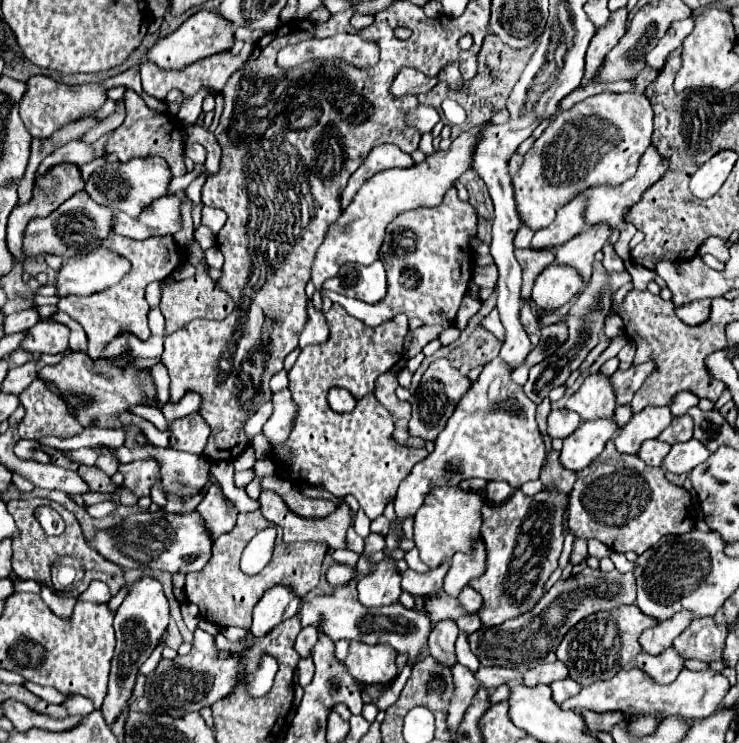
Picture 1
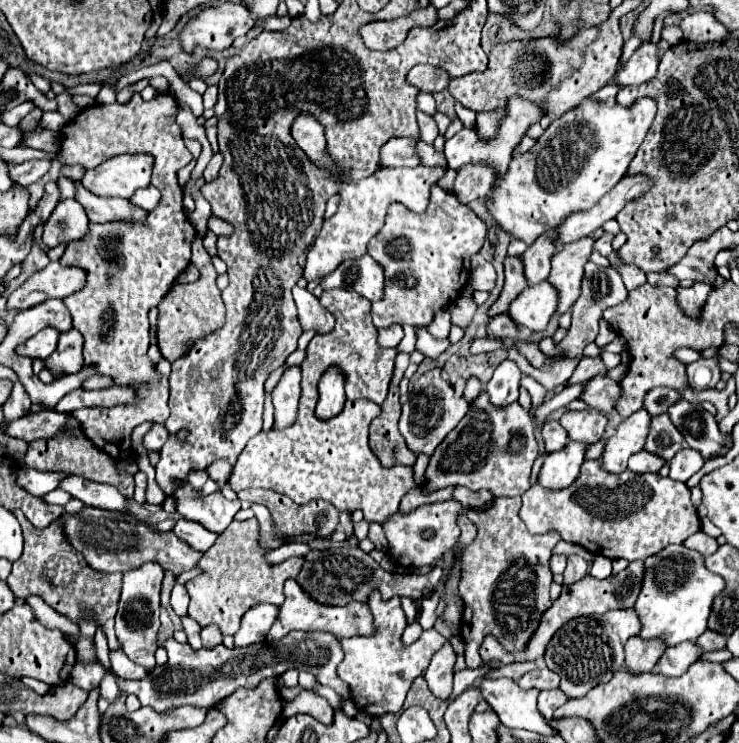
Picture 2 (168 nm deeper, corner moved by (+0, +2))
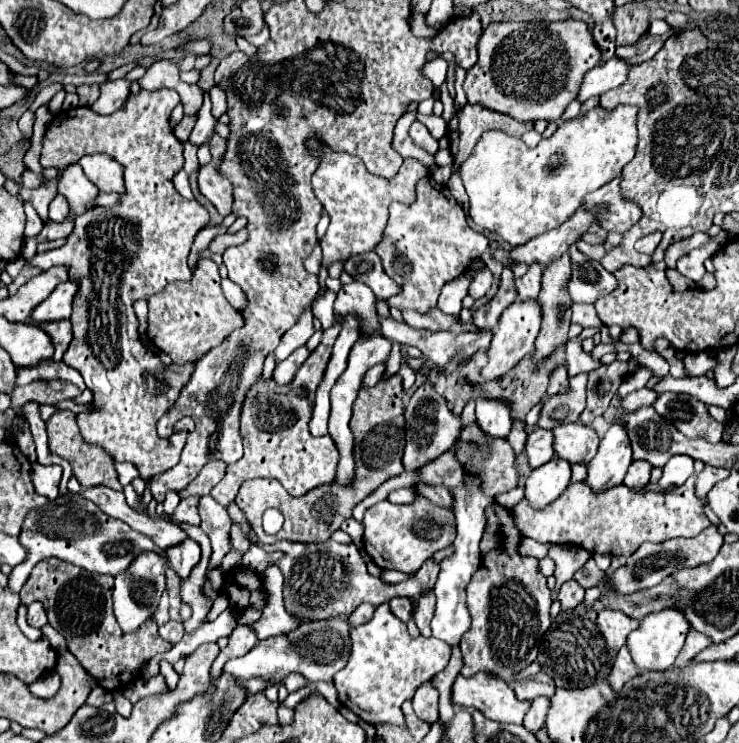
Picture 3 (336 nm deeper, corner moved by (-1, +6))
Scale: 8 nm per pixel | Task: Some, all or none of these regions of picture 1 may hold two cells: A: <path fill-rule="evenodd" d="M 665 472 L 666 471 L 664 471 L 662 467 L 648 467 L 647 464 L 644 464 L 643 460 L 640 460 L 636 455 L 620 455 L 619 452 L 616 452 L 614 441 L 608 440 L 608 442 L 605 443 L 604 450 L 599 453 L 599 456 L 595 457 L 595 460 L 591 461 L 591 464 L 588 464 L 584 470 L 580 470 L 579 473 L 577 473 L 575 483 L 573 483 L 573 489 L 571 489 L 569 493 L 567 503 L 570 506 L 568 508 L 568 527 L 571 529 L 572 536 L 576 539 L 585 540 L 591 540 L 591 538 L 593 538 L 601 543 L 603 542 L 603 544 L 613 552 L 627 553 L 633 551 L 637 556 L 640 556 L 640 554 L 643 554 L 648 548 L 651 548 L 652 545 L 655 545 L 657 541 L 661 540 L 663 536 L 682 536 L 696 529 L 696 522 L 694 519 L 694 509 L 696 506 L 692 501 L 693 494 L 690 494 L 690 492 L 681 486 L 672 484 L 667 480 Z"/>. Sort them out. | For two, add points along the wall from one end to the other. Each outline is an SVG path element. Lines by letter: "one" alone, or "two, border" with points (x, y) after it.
A: one

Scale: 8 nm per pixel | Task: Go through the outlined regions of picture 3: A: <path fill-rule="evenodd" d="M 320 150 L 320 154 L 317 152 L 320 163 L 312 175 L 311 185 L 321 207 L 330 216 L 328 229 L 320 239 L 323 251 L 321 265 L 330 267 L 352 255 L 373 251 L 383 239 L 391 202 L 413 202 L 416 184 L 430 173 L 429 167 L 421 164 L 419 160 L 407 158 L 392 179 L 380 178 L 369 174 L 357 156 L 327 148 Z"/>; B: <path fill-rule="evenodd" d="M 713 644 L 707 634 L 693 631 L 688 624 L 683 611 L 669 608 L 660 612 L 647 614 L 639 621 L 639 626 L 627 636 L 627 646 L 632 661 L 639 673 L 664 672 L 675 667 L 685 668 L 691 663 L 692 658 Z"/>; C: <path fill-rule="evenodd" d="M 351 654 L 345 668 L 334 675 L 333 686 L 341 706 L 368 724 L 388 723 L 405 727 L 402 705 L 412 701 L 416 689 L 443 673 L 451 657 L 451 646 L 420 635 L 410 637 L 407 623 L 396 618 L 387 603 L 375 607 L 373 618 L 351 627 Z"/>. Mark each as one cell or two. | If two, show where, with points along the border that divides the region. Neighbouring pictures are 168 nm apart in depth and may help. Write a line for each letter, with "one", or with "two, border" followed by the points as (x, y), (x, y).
A: one
B: two, border (691, 629), (686, 633), (684, 643), (675, 658), (675, 666)
C: one

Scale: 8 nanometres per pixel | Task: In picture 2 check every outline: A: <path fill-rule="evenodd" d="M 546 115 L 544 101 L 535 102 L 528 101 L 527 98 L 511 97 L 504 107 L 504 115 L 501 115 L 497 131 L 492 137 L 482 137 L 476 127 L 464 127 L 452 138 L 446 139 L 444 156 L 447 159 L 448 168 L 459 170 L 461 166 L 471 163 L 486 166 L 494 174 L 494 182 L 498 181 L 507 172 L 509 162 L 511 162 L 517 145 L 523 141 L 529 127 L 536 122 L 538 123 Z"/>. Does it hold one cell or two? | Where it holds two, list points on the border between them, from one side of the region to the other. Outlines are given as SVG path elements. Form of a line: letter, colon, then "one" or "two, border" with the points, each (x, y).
A: one

